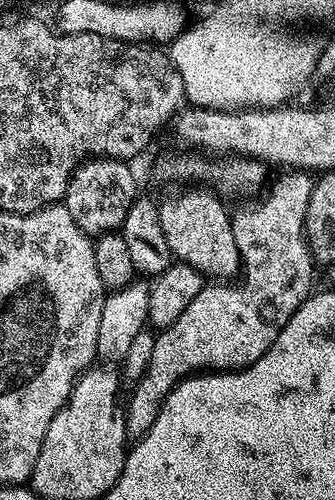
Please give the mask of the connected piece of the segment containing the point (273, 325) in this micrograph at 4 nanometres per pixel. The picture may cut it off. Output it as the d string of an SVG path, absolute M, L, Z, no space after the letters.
M291 169L280 175L283 176L258 198L244 202L247 204L243 211L231 215L231 228L242 263L237 281L208 282L189 301L185 313L156 334L152 360L137 380L137 402L158 404L188 375L240 371L253 365L253 361L265 357L273 341L277 341L277 333L285 329L289 317L312 294L311 278L317 265L311 258L303 222L315 179L302 169Z

